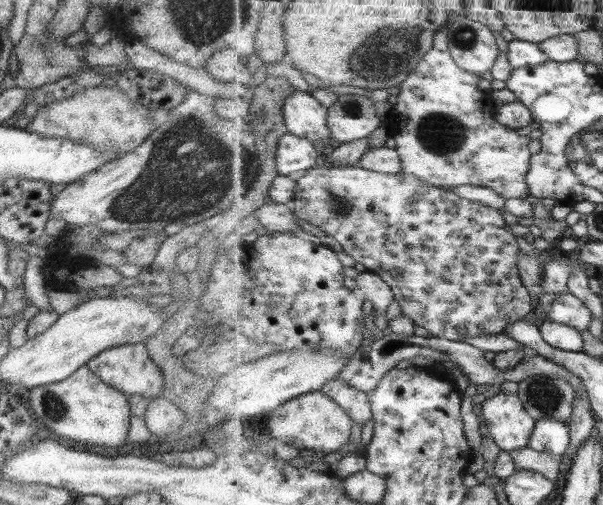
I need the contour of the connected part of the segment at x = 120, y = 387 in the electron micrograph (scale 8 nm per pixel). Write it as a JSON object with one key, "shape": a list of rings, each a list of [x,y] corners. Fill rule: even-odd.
{"shape":[[[124,343],[124,345],[110,347],[106,351],[100,351],[96,357],[86,363],[86,366],[93,375],[100,378],[101,383],[106,383],[126,396],[140,395],[148,399],[158,397],[164,385],[162,374],[150,360],[144,343]]]}

